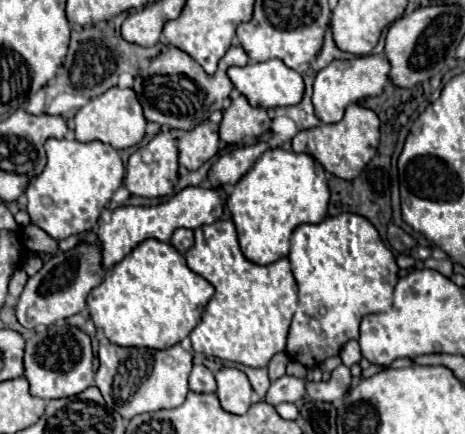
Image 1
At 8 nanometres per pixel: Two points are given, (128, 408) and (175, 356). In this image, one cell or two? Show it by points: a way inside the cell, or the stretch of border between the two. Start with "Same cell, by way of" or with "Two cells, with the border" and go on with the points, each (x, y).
Same cell, by way of (146, 386), (167, 353)

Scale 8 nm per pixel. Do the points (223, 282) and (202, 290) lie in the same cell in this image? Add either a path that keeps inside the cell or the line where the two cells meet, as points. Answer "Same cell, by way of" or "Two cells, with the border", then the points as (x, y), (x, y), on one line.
Two cells, with the border (185, 256), (188, 267), (196, 275), (204, 277), (215, 289), (214, 296), (208, 301), (206, 308), (203, 310), (201, 321), (192, 329), (187, 340)

